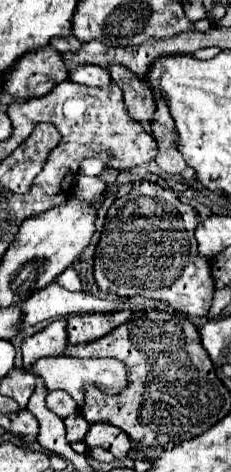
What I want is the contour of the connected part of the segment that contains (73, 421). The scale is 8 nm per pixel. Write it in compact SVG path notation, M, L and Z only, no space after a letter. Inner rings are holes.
M79 412L67 416L65 420L65 428L67 428L67 442L77 442L77 440L83 440L87 430L89 430L89 422L83 420L83 416L79 416Z

